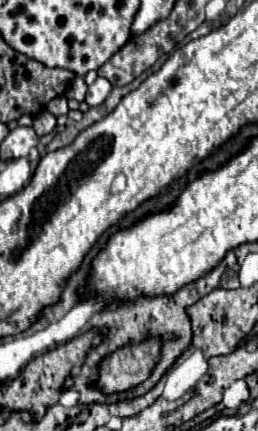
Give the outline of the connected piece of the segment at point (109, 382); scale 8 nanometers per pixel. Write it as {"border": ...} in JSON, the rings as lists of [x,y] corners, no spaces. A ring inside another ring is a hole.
{"border":[[[149,336],[141,344],[117,350],[101,364],[97,388],[105,394],[113,394],[143,382],[151,374],[153,364],[159,360],[159,348],[161,340]]]}

